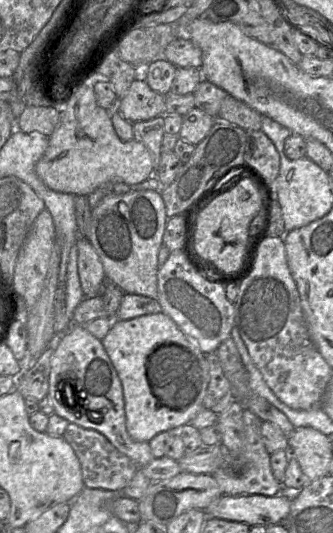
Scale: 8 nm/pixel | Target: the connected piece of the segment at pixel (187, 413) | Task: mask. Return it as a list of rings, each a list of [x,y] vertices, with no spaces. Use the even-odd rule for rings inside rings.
[[[163,312],[139,316],[114,323],[101,340],[121,380],[126,428],[136,442],[149,442],[157,434],[189,424],[204,408],[203,401],[210,382],[207,356],[198,345]]]

